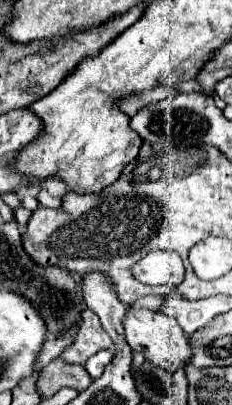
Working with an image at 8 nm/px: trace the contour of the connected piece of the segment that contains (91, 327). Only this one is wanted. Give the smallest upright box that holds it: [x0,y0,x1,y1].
[61,309,111,365]

